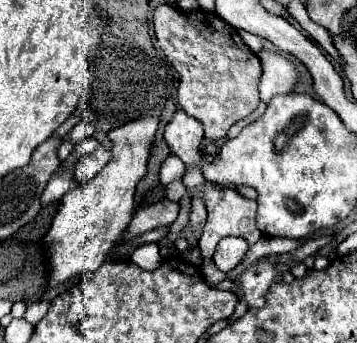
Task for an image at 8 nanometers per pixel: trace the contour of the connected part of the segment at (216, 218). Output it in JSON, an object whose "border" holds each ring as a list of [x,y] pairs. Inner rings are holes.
{"border":[[[206,182],[202,188],[196,188],[194,190],[194,196],[202,198],[204,206],[208,208],[208,220],[206,220],[206,226],[204,226],[202,236],[198,240],[202,262],[206,262],[206,260],[212,258],[212,254],[216,250],[216,244],[224,236],[240,236],[240,238],[248,240],[250,244],[256,244],[260,240],[262,232],[256,226],[256,200],[248,200],[242,194],[238,194],[236,190],[220,188],[220,186],[214,186],[210,182]]]}

